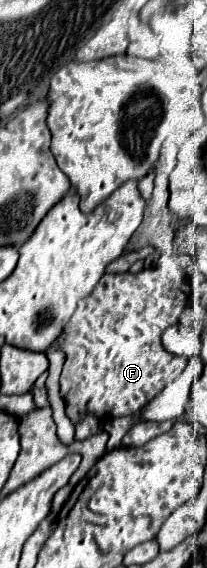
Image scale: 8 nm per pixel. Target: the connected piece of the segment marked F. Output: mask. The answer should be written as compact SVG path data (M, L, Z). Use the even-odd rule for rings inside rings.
M144 269L138 275L108 273L100 279L100 285L96 285L92 295L80 301L72 319L52 341L52 347L58 347L66 357L60 375L60 397L64 399L66 415L74 425L78 425L86 413L96 415L102 422L122 415L132 415L140 411L152 397L156 397L170 379L178 377L186 369L188 361L184 357L168 353L166 349L162 349L160 343L162 333L168 327L180 323L186 303L186 293L172 285L156 269Z

